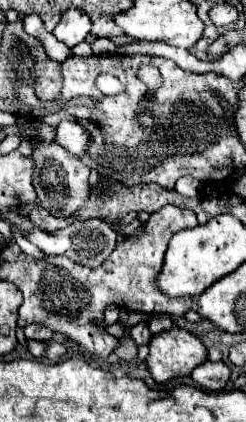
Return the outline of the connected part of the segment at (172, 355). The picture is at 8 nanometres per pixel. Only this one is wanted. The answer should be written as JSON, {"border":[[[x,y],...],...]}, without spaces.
{"border":[[[174,327],[152,335],[150,353],[146,357],[148,371],[156,383],[166,383],[174,377],[186,377],[206,361],[206,347],[190,331]]]}

